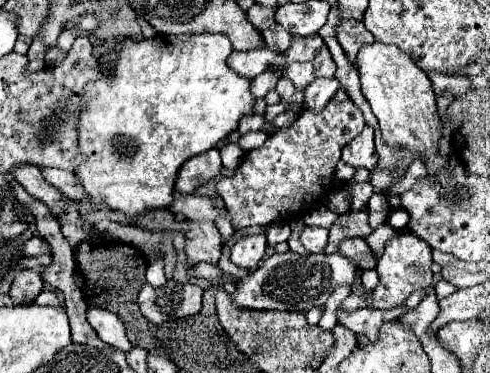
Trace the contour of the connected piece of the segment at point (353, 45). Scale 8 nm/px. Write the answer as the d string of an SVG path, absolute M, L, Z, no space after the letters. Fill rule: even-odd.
M339 22L339 28L337 28L337 40L341 44L341 48L345 50L349 62L353 66L357 66L357 54L359 54L359 48L365 46L365 44L373 44L375 38L371 32L365 30L363 22Z

